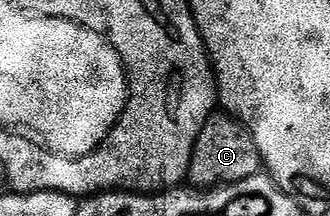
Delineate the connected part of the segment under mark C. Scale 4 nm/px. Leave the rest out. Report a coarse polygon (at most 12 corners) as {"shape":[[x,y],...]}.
{"shape":[[212,115],[195,144],[189,180],[222,188],[264,167],[250,128]]}

